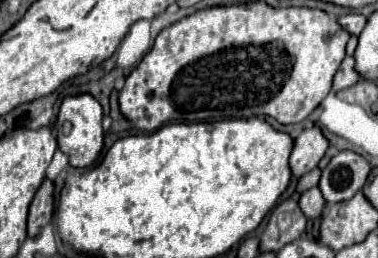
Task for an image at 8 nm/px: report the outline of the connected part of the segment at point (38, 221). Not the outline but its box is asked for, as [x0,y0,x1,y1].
[28,179,54,237]

